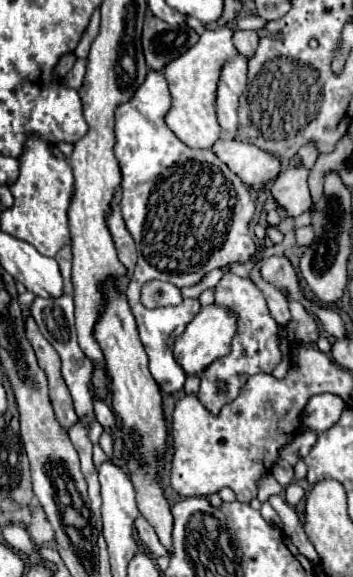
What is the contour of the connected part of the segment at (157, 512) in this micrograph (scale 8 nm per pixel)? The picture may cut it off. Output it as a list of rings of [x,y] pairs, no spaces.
[[[107,284],[107,308],[103,310],[103,316],[99,318],[99,324],[95,324],[95,338],[105,354],[107,374],[109,374],[111,392],[113,392],[113,410],[119,416],[123,428],[129,428],[137,436],[137,442],[139,442],[139,446],[133,448],[127,460],[131,482],[137,492],[139,512],[155,528],[161,544],[171,552],[173,516],[171,516],[169,504],[163,496],[163,490],[157,478],[157,472],[161,470],[161,454],[167,442],[167,426],[163,420],[161,392],[149,371],[147,354],[139,340],[137,326],[131,316],[127,298],[121,296],[117,288],[111,288],[111,284]]]

